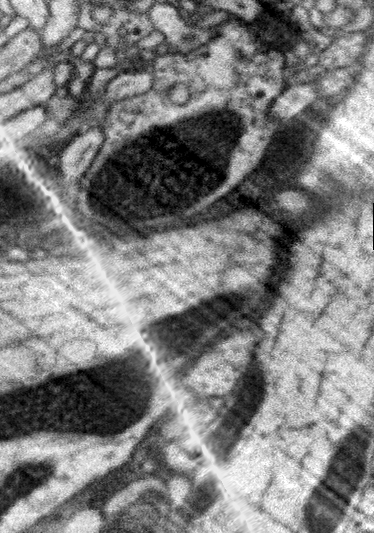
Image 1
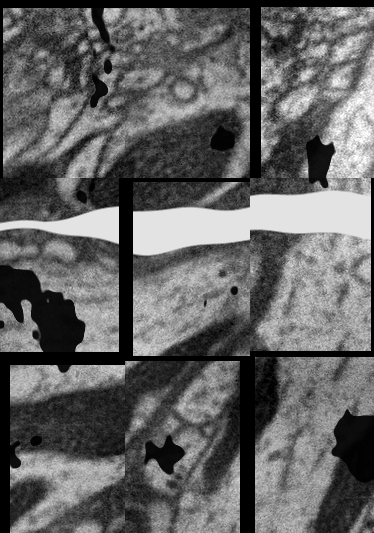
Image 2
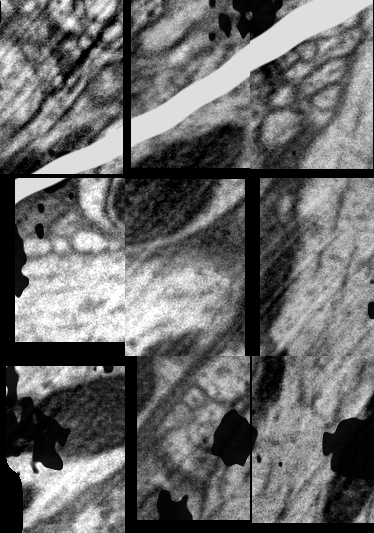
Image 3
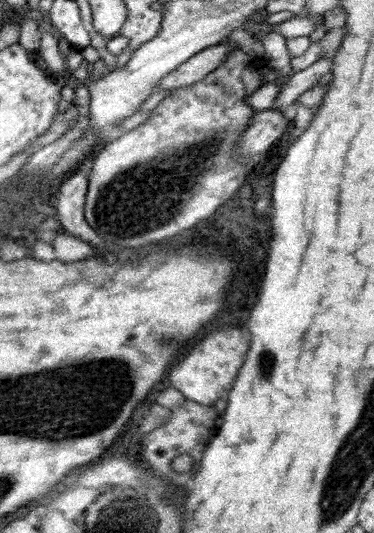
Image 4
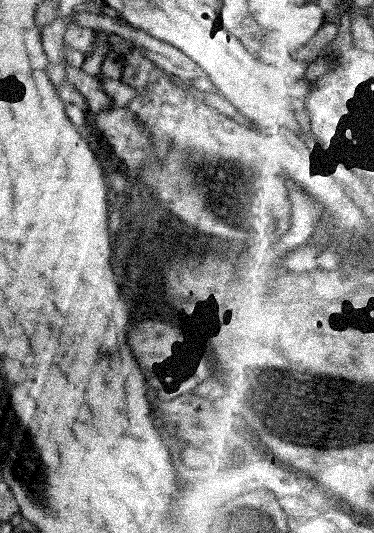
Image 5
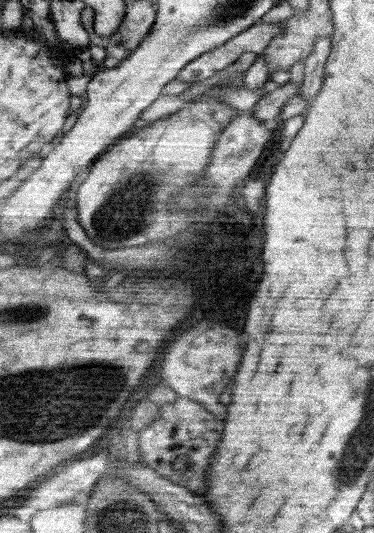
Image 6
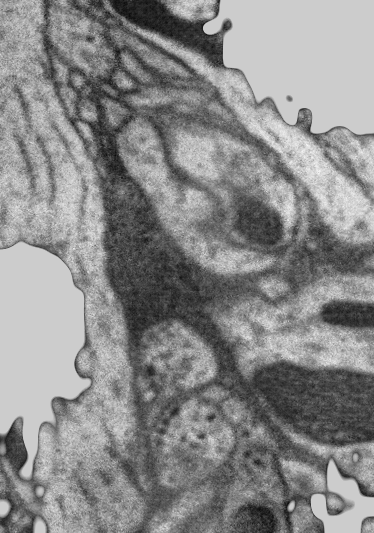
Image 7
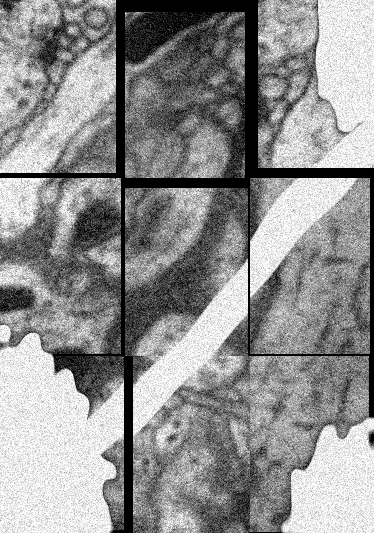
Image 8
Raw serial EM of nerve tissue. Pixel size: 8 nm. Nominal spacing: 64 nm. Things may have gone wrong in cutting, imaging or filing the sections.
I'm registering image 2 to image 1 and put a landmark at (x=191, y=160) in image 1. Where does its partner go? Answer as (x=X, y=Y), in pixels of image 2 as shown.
(x=197, y=155)

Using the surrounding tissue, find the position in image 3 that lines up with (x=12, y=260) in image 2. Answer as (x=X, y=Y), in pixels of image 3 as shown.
(x=39, y=254)

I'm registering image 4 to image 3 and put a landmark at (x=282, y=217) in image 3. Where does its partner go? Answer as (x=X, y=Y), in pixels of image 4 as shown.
(x=264, y=204)

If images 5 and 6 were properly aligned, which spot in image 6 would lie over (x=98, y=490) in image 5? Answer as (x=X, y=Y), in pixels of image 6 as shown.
(x=276, y=497)

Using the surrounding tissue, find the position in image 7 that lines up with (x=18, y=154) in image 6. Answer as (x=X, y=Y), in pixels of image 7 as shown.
(x=355, y=154)

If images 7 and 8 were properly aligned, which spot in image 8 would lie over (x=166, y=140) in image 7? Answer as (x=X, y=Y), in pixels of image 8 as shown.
(x=189, y=139)

